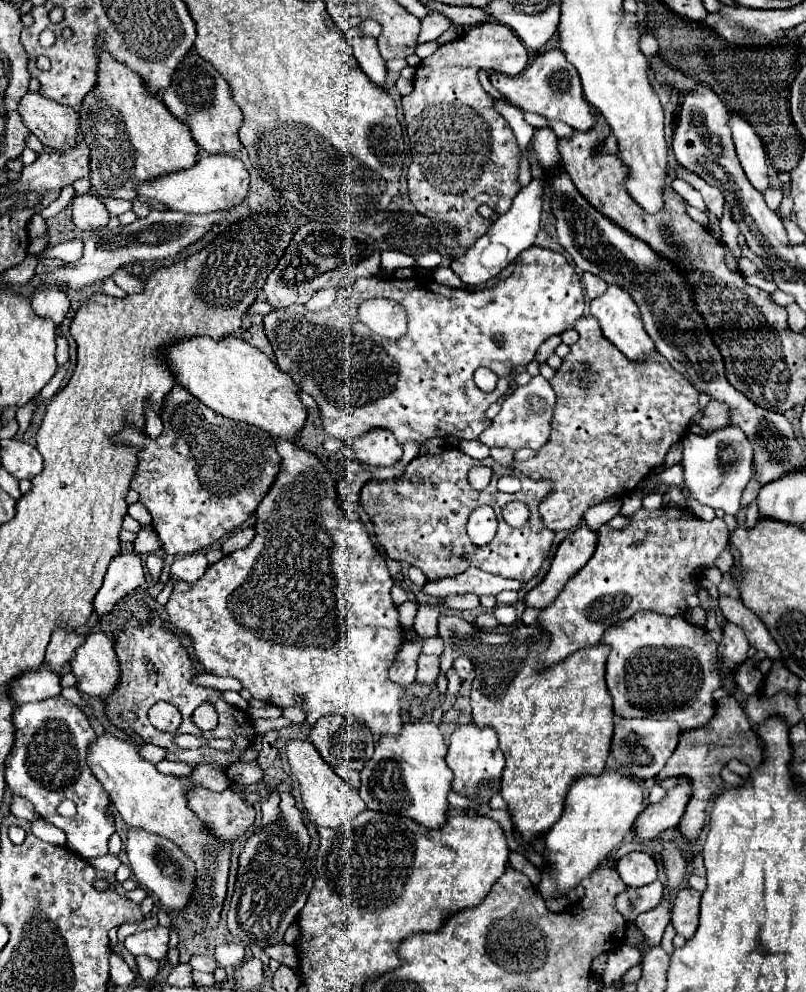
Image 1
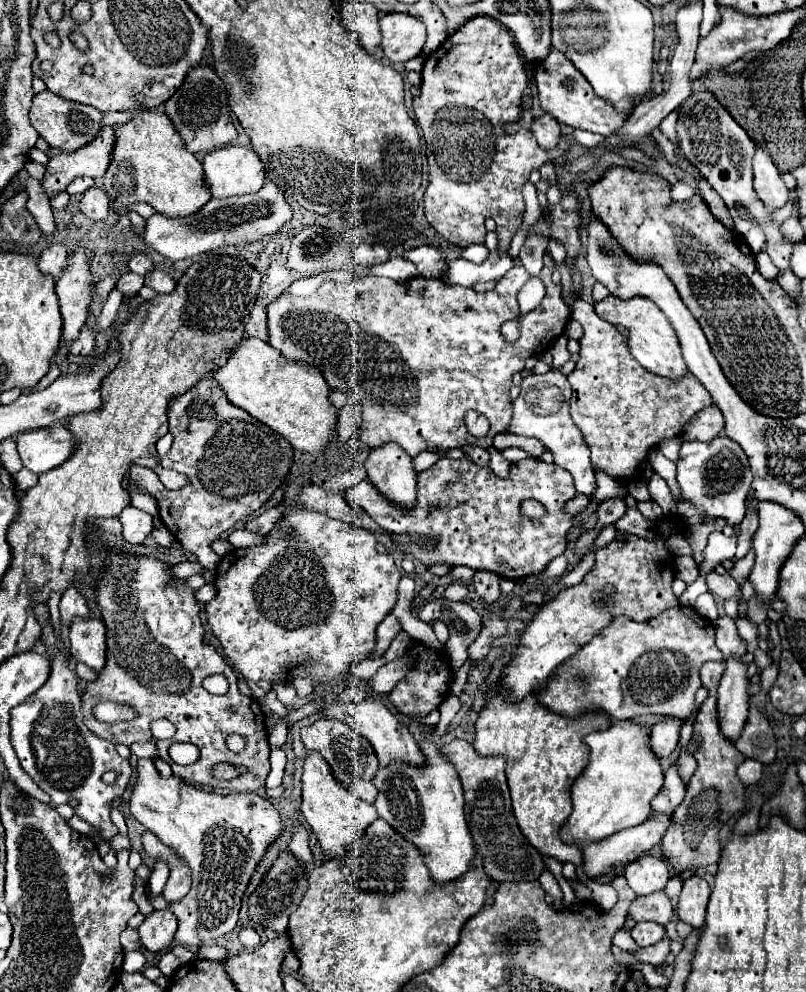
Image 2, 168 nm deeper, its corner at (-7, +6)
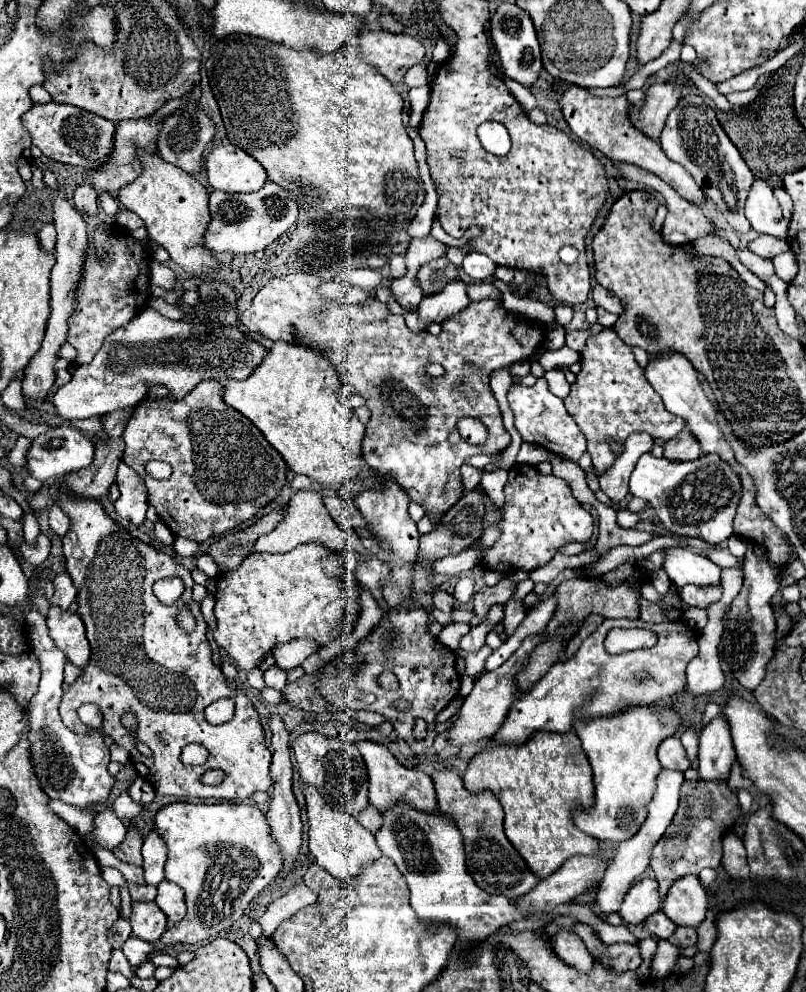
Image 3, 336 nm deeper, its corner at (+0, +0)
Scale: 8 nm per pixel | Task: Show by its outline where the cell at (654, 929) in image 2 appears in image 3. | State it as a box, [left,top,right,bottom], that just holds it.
[573,923,641,971]

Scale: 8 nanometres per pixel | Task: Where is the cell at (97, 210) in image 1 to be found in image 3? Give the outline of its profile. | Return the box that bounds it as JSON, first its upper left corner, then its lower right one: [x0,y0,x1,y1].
[73,185,99,215]

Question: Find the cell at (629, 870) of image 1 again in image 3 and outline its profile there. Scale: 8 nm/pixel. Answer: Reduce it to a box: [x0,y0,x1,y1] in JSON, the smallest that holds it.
[619,877,661,923]

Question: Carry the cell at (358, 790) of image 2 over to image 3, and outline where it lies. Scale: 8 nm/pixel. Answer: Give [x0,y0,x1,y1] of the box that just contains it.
[357,805,381,833]

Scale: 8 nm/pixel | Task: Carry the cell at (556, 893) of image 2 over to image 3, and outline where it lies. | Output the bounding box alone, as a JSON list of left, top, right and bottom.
[553,929,593,973]

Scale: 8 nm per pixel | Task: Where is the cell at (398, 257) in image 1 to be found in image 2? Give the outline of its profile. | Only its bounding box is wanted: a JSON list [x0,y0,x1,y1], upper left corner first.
[404,247,446,279]

